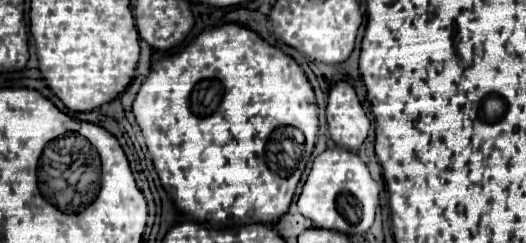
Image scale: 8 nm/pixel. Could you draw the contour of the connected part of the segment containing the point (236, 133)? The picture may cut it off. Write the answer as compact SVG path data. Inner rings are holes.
M223 24L219 28L205 30L181 54L169 56L169 58L163 58L159 62L151 64L151 72L147 74L147 78L141 84L141 90L133 102L133 114L135 114L135 120L145 136L147 150L151 154L153 166L159 174L163 188L173 196L173 202L179 210L191 214L199 222L229 220L231 224L257 222L270 225L277 223L285 214L285 210L289 210L289 204L293 200L295 188L297 188L301 174L305 170L305 164L313 152L313 146L317 140L317 130L319 130L315 94L313 94L313 88L311 88L305 72L301 70L301 66L291 56L283 54L279 48L267 44L259 34L255 34L253 30L239 26L239 24Z

